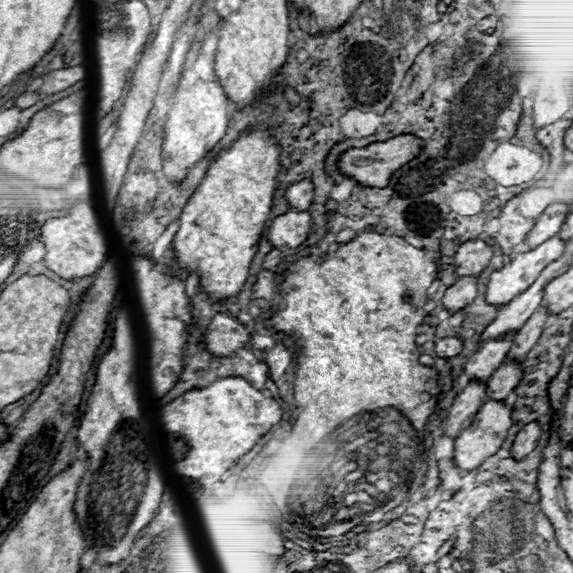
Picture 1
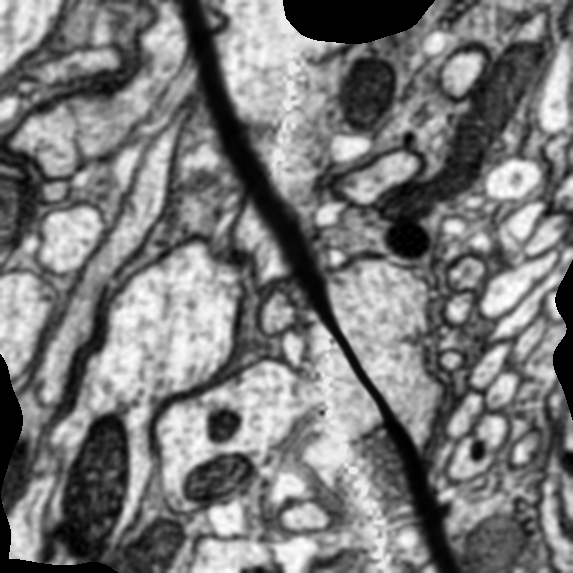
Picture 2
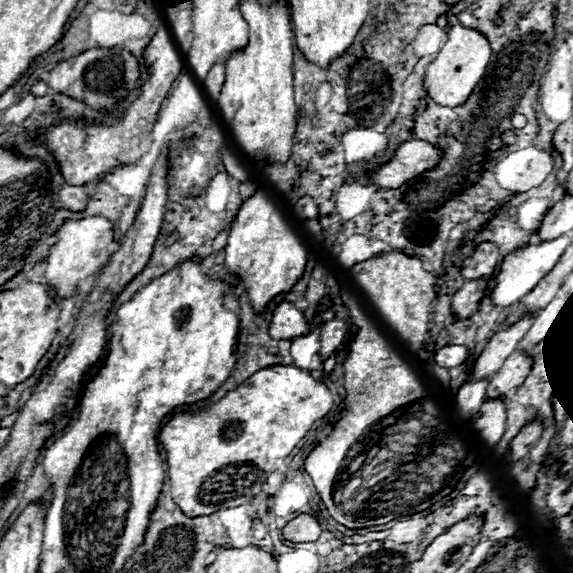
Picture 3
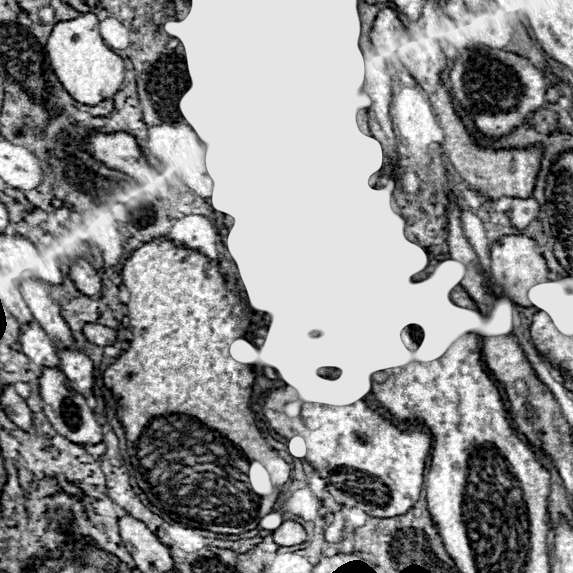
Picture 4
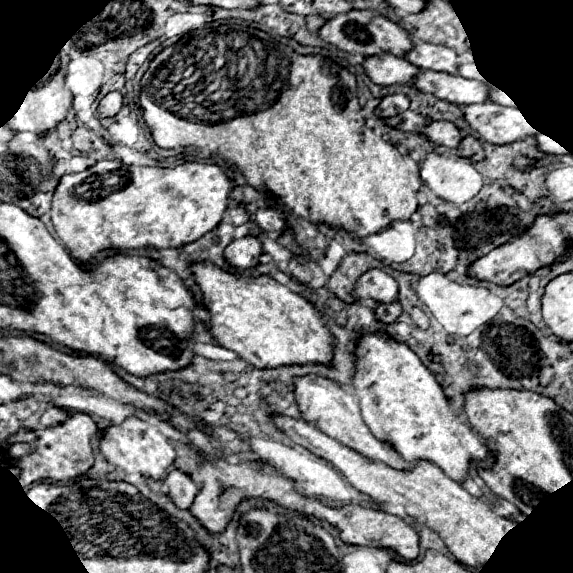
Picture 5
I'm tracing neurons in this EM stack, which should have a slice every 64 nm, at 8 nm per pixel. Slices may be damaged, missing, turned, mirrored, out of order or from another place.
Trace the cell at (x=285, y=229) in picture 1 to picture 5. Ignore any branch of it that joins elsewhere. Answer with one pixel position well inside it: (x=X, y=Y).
(x=377, y=285)

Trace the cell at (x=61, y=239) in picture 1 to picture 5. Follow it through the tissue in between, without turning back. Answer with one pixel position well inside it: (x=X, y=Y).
(x=132, y=447)

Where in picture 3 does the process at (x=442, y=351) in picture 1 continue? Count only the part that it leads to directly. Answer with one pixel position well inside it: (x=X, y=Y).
(x=451, y=357)

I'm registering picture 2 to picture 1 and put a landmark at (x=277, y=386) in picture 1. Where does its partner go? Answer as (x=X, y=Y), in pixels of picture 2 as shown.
(x=308, y=367)

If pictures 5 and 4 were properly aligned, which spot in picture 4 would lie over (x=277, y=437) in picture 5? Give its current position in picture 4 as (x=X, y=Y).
(x=411, y=183)

